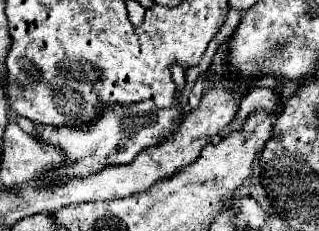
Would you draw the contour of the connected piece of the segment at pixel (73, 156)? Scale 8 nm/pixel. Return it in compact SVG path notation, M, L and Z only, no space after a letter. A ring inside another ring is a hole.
M179 94L177 104L169 110L159 110L153 102L137 102L137 104L115 104L105 106L103 112L97 112L95 120L81 128L69 126L39 126L33 138L41 144L51 144L59 148L65 160L45 174L49 180L65 180L73 176L91 176L99 170L115 164L129 164L141 150L159 144L173 132L179 118Z

